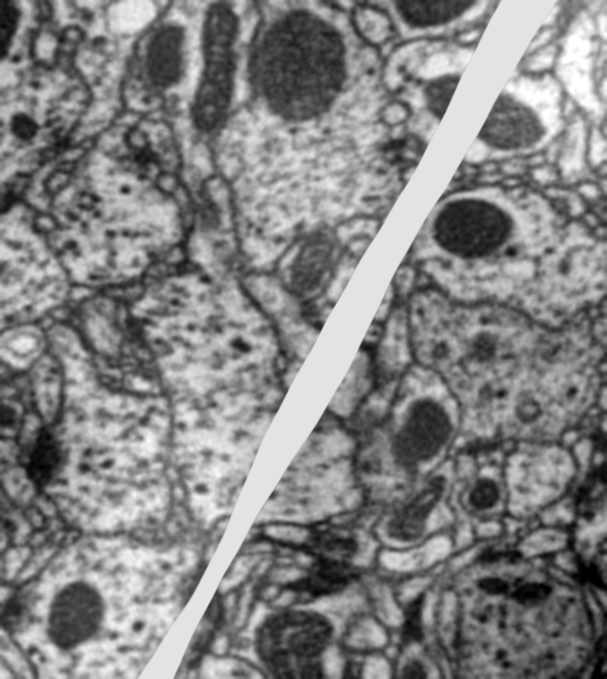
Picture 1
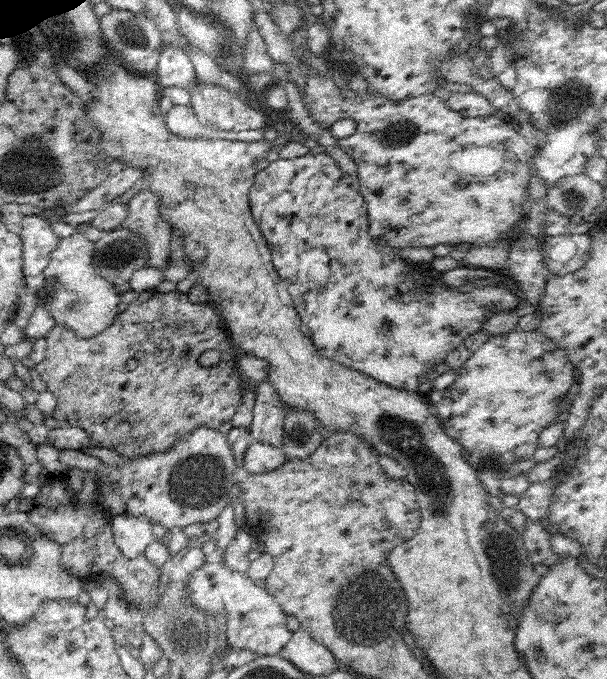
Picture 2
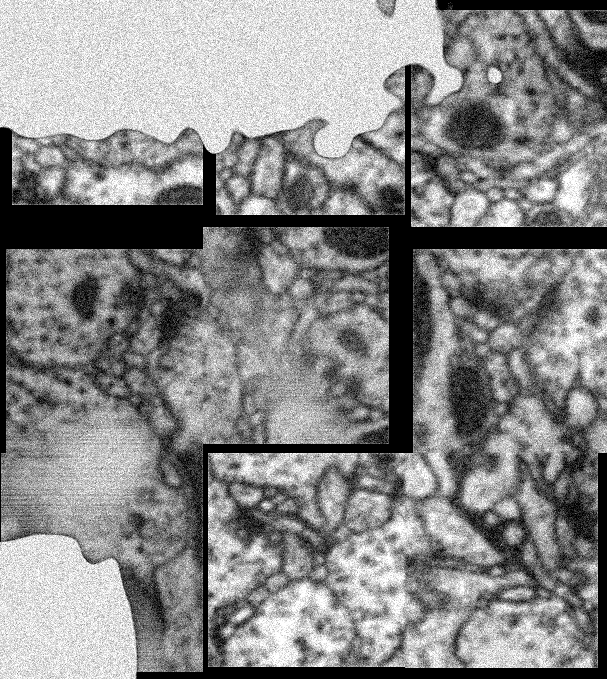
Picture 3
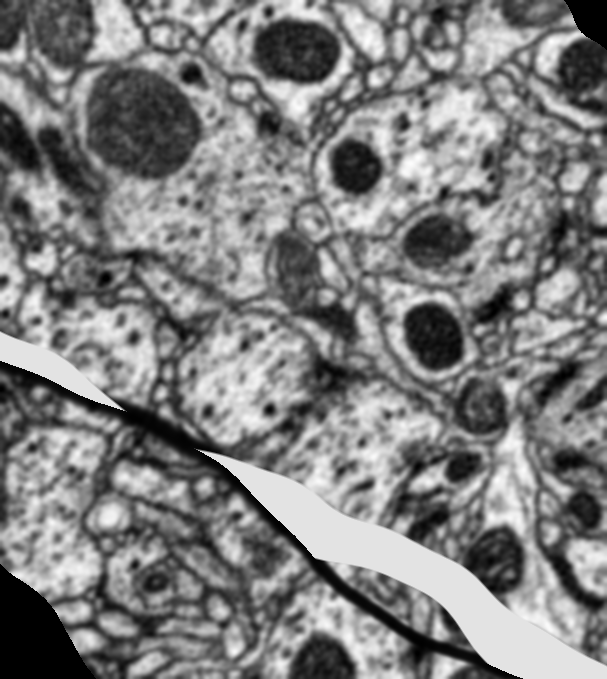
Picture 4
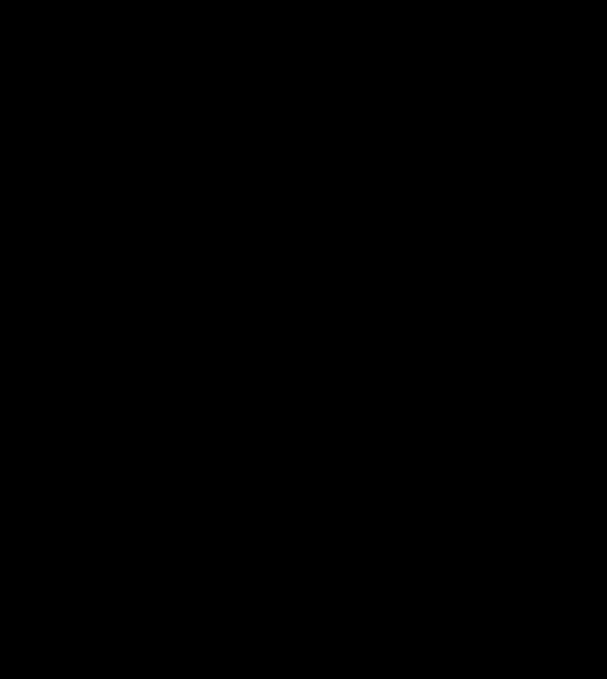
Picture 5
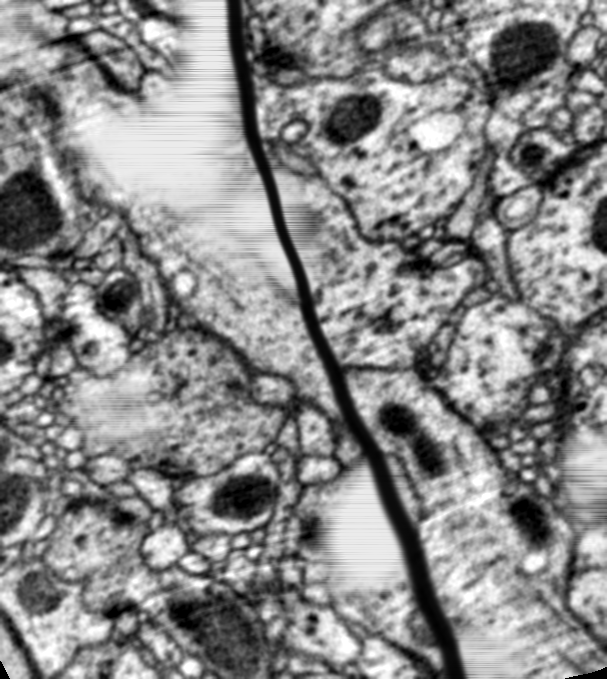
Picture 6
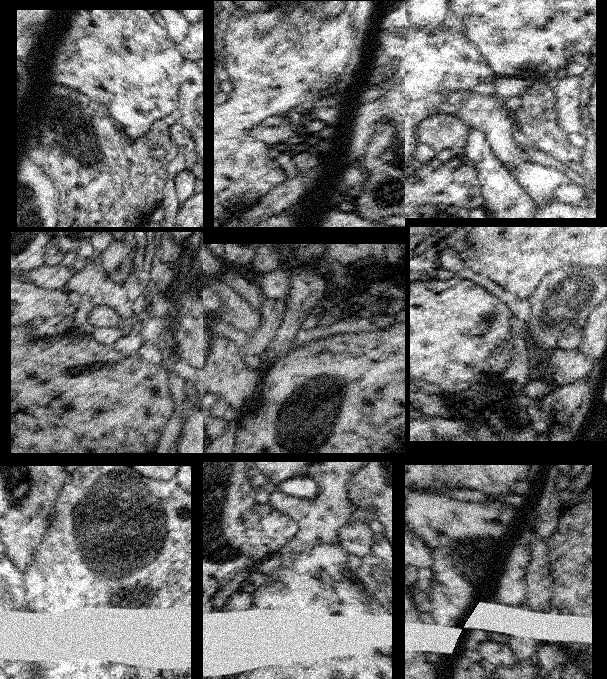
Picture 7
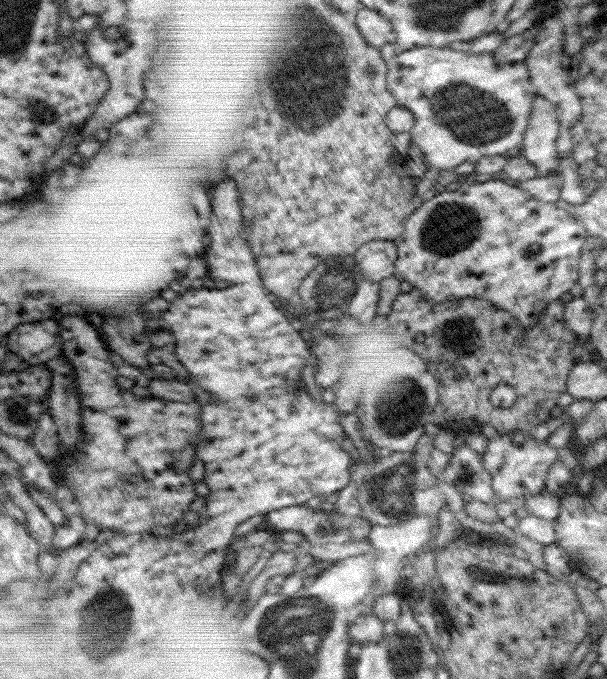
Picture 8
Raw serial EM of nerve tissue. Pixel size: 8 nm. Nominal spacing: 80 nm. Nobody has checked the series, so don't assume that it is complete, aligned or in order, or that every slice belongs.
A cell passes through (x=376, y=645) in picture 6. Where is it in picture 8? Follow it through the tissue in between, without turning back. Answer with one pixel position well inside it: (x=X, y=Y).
(x=374, y=27)

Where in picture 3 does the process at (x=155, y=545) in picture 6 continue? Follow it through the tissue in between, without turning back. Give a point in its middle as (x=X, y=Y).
(x=277, y=271)

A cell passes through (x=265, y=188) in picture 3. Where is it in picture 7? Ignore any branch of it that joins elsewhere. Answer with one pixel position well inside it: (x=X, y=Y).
(x=595, y=344)

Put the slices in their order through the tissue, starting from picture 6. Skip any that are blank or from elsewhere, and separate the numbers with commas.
6, 2, 3, 1, 8, 4, 7

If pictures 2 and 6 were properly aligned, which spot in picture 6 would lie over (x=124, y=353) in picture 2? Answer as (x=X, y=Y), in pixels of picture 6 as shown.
(x=146, y=386)

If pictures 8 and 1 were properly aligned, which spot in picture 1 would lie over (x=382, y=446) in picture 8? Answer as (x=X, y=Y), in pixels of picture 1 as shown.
(x=403, y=479)

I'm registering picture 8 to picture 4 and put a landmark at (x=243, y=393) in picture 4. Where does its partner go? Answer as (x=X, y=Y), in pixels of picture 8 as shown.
(x=227, y=351)

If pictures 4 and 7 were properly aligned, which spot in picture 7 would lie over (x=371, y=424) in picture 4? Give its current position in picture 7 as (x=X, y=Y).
(x=313, y=42)

